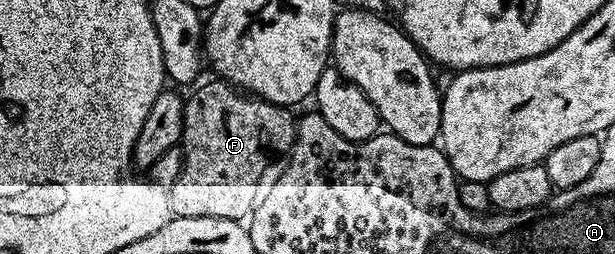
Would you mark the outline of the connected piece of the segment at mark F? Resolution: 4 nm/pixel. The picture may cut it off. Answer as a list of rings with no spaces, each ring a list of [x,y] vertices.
[[[214,81],[215,83],[207,83],[200,91],[195,91],[190,96],[186,96],[183,105],[183,168],[181,169],[181,177],[177,177],[177,181],[169,189],[171,197],[171,213],[175,217],[221,217],[222,219],[246,220],[250,216],[256,202],[257,196],[260,194],[261,186],[259,182],[263,179],[263,174],[267,171],[267,166],[274,161],[278,155],[286,156],[291,150],[291,146],[295,143],[295,125],[296,116],[292,114],[288,108],[278,107],[276,103],[267,103],[263,99],[257,99],[247,93],[240,93],[236,88],[232,87],[226,81]]]

